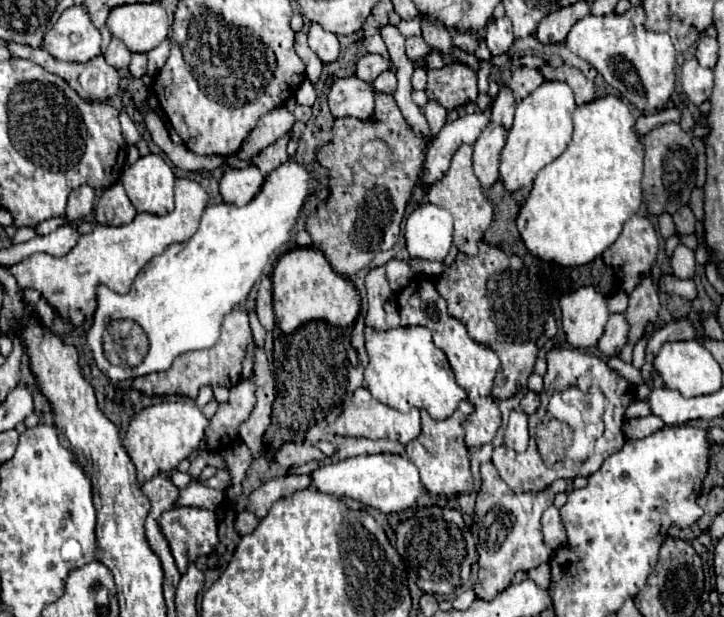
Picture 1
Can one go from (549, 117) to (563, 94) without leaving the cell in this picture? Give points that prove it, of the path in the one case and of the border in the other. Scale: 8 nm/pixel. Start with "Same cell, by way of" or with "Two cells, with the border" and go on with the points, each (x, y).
Same cell, by way of (558, 107)

